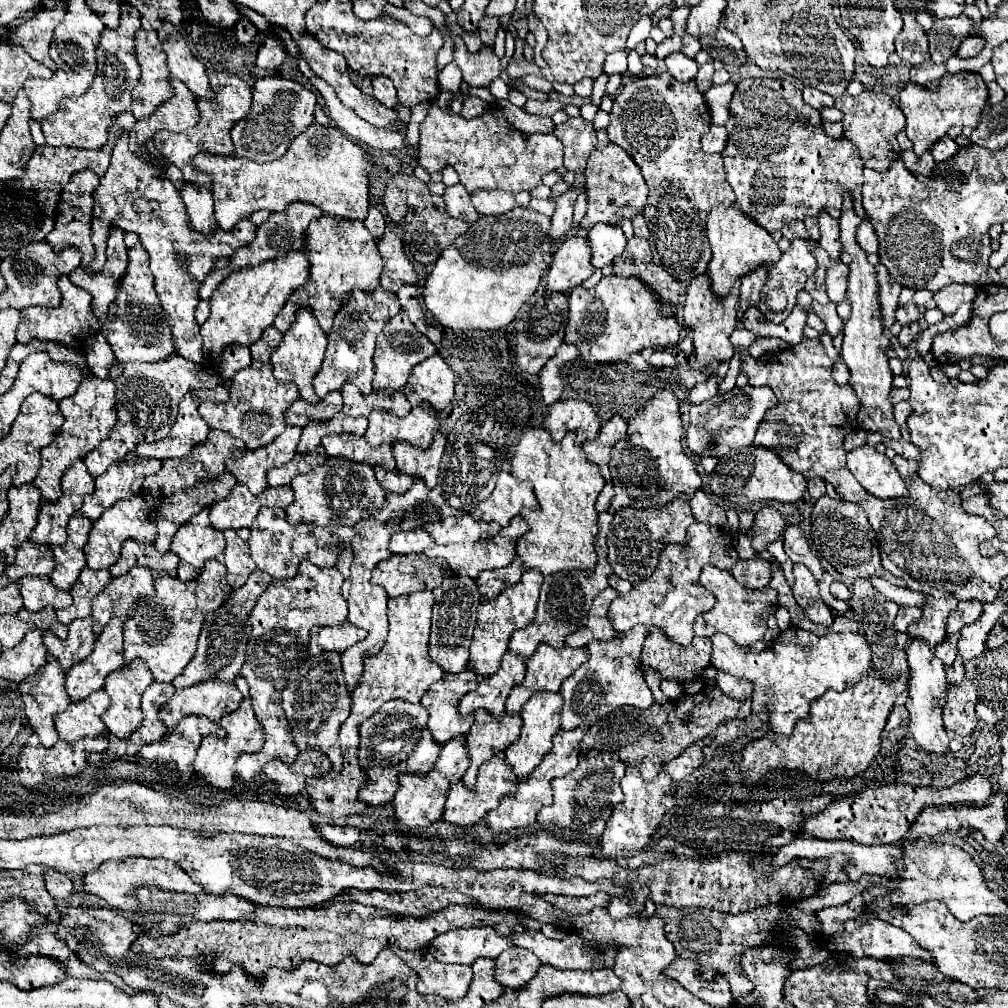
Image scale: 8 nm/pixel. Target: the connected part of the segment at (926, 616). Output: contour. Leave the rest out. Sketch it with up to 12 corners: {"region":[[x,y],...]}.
{"region":[[926,596],[922,618],[906,632],[930,648],[944,642],[946,618],[956,608],[952,596]]}

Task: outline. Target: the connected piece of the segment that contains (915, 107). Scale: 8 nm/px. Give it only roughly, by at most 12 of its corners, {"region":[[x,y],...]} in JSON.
{"region":[[946,74],[936,92],[906,84],[900,108],[916,156],[952,126],[980,122],[980,74]]}

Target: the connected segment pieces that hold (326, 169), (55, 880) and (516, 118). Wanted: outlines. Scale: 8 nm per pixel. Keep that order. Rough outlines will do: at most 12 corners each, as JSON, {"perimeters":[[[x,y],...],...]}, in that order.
{"perimeters":[[[312,124],[276,162],[200,154],[222,230],[310,202],[368,214],[374,160]],[[44,870],[46,890],[54,898],[68,898],[72,882],[62,872]],[[500,102],[508,122],[526,132],[552,132],[548,116],[532,116],[522,108]]]}

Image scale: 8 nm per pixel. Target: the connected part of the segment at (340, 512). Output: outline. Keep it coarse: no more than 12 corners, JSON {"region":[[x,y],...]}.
{"region":[[326,460],[292,480],[294,526],[354,526],[384,504],[368,464]]}

